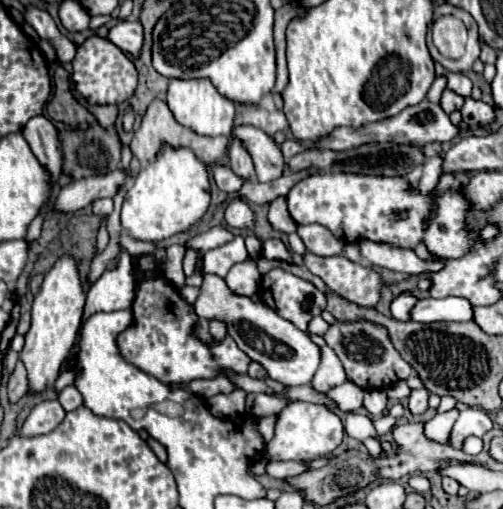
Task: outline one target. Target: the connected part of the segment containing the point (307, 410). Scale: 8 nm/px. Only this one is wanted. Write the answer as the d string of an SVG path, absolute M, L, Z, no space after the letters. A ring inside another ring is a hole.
M294 400L288 402L276 416L274 426L274 438L266 444L266 458L268 460L298 460L298 462L310 462L316 458L330 456L342 442L344 426L340 418L328 410L326 406Z

